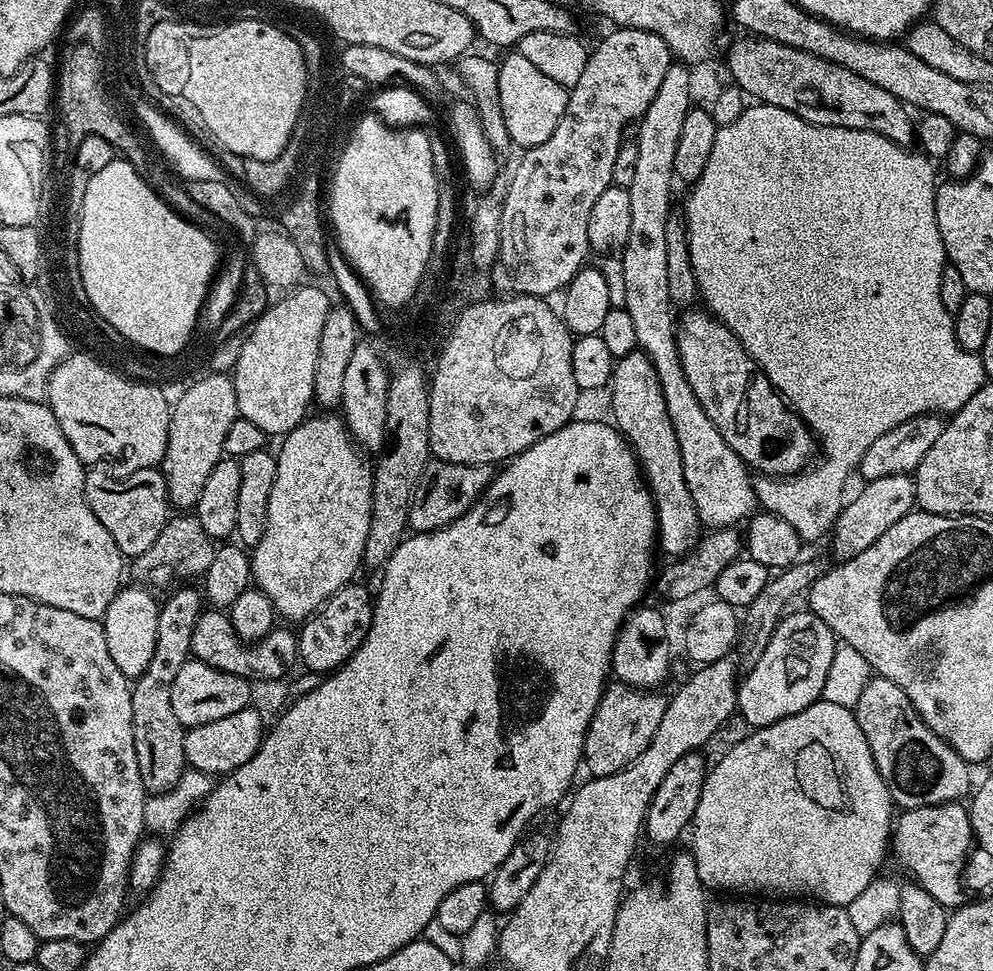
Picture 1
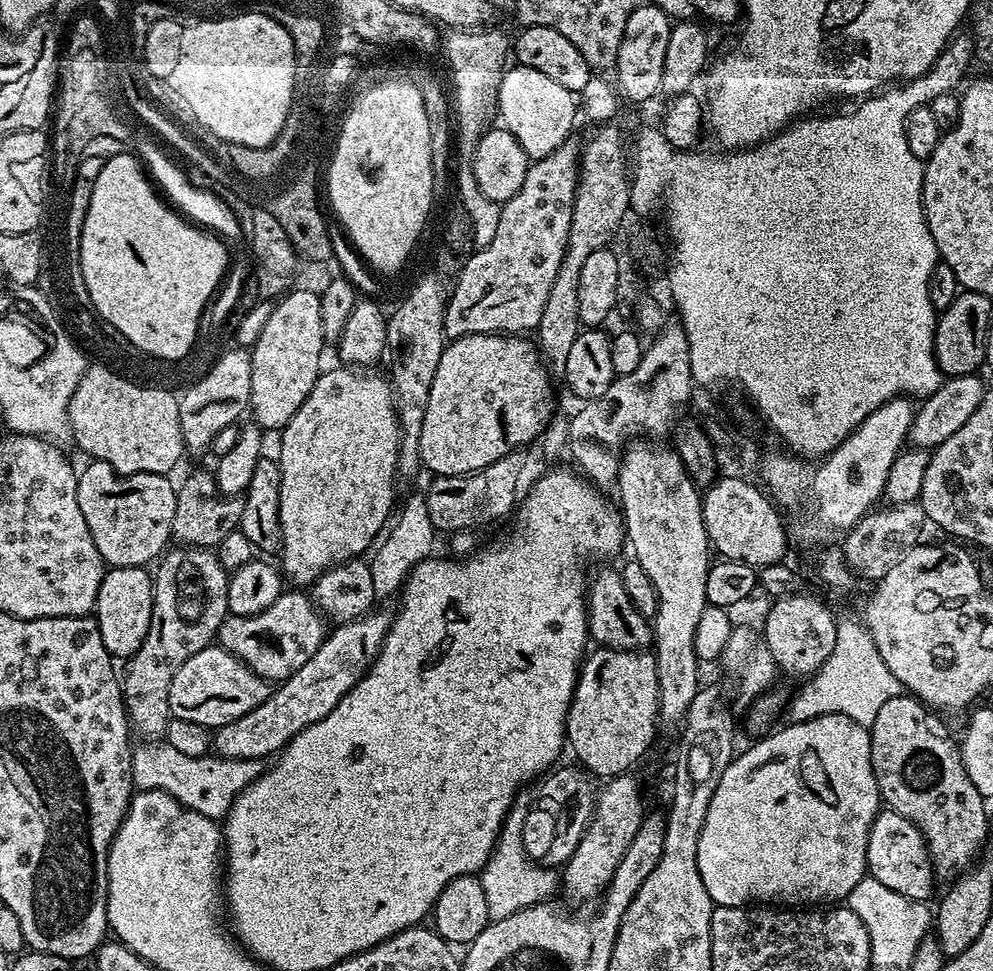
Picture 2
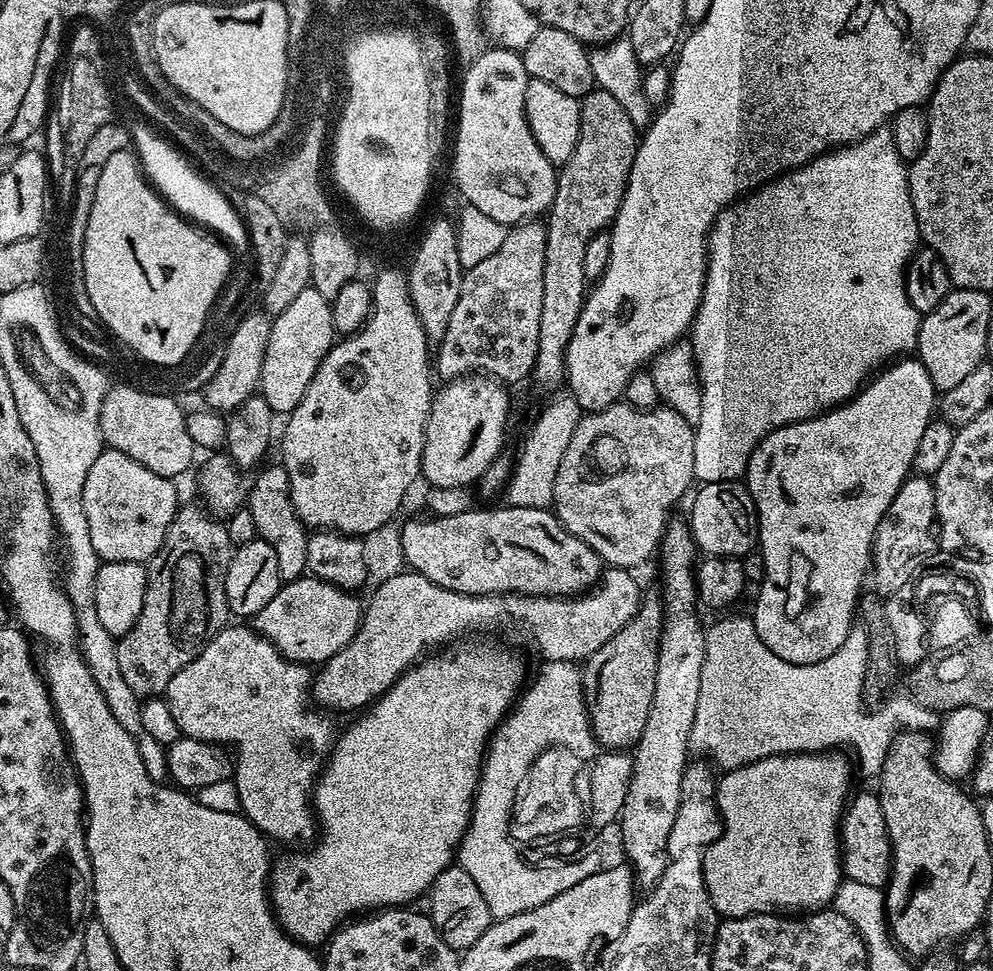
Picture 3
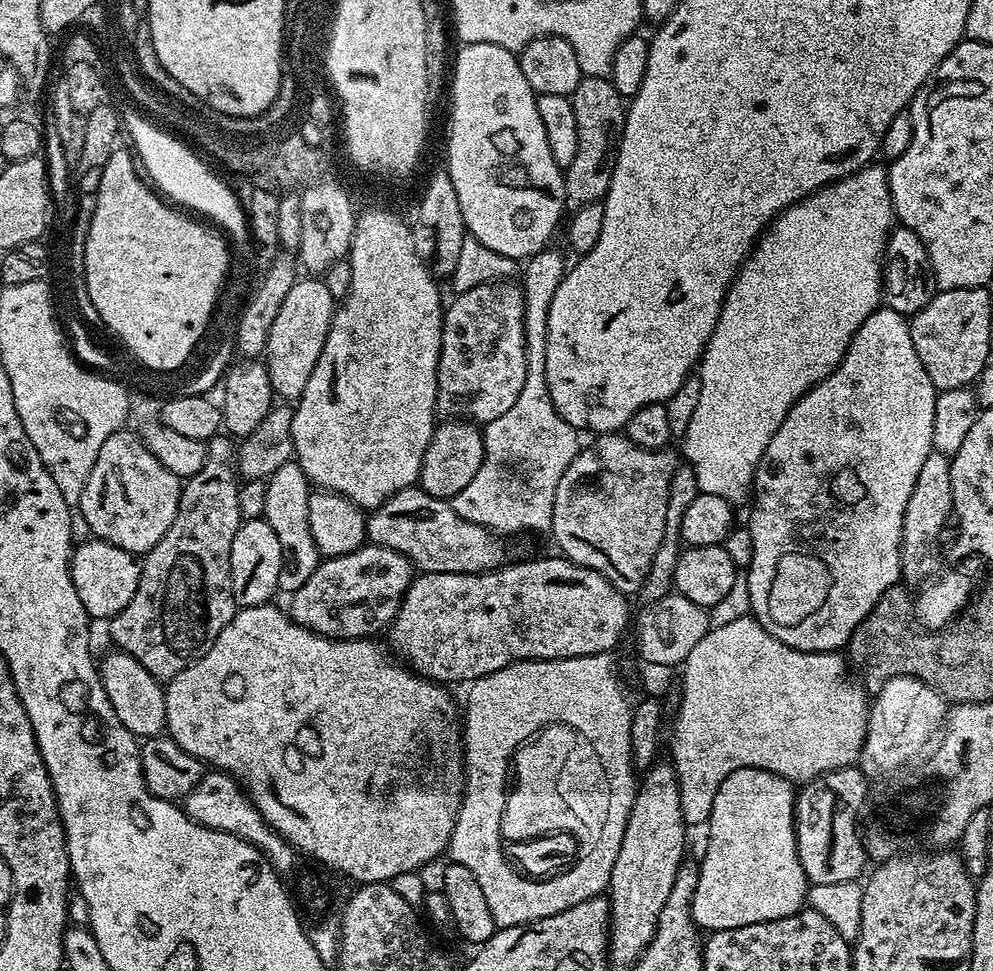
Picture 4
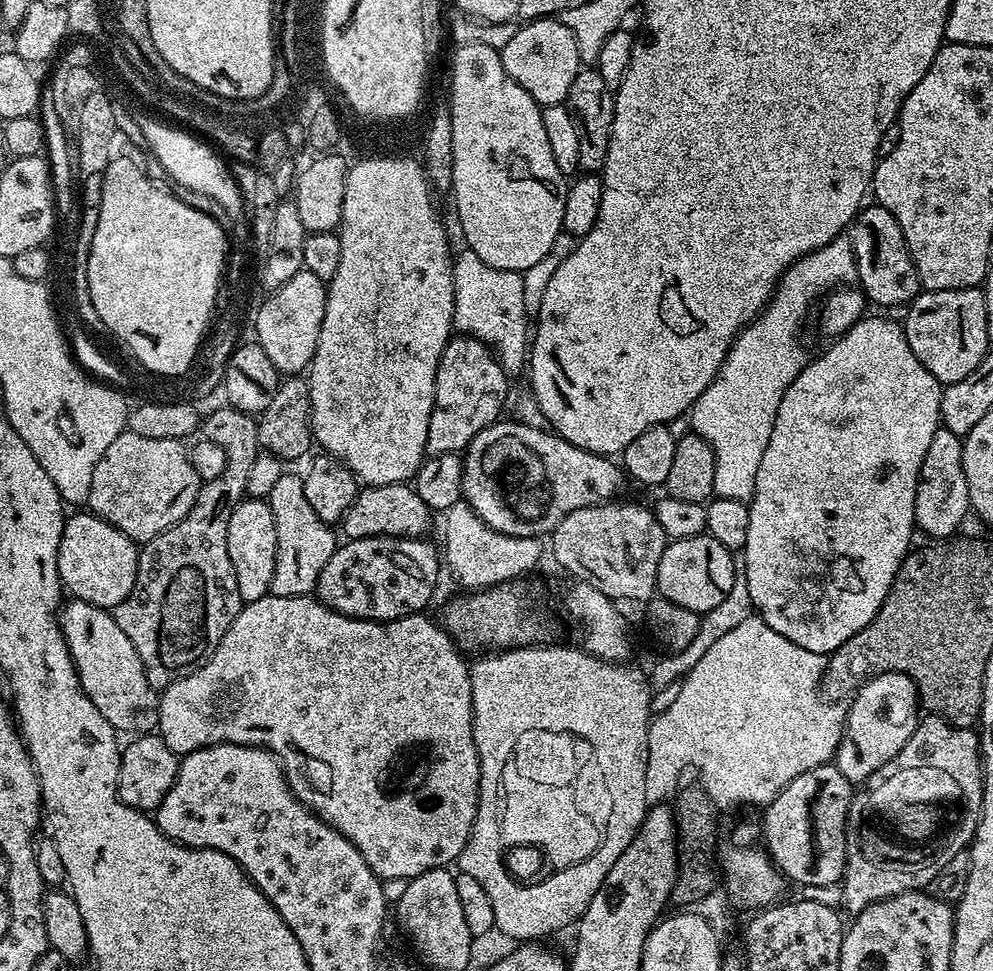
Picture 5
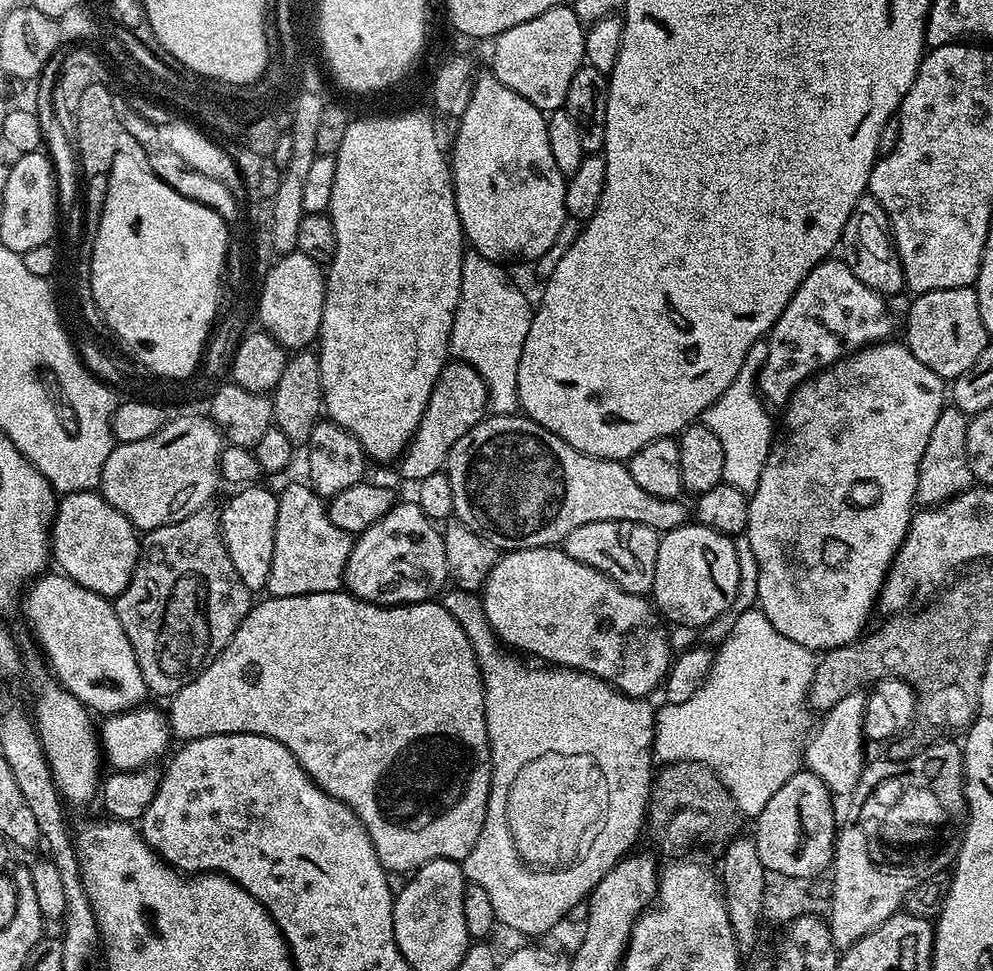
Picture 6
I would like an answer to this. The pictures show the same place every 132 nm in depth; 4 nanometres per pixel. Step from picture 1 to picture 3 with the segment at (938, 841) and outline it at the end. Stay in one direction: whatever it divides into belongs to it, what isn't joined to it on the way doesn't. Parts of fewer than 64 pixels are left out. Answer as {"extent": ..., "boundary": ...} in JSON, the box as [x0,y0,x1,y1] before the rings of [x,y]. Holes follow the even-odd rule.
{"extent":[840,791,892,889],"boundary":[[[875,791],[860,792],[855,796],[856,793],[845,807],[840,825],[842,872],[849,880],[883,889],[892,872],[892,843],[880,809],[880,798]]]}

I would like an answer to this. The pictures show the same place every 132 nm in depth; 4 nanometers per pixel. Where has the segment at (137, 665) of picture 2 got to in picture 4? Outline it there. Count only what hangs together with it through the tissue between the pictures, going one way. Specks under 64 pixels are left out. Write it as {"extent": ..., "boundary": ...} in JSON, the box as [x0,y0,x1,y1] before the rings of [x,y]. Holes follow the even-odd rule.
{"extent":[106,434,242,682],"boundary":[[[217,434],[207,441],[208,457],[202,466],[202,470],[198,470],[198,474],[187,477],[183,481],[180,489],[180,501],[178,502],[178,514],[174,518],[174,522],[170,526],[170,530],[166,530],[166,534],[158,542],[158,546],[154,546],[143,557],[140,565],[140,577],[138,578],[138,590],[134,590],[134,598],[130,598],[130,602],[126,602],[126,606],[111,620],[107,621],[106,628],[112,635],[112,640],[119,651],[130,654],[142,664],[146,666],[146,670],[150,670],[150,674],[154,679],[167,682],[175,678],[180,671],[188,665],[189,662],[202,658],[202,654],[206,654],[206,650],[210,650],[210,646],[214,646],[214,638],[218,638],[218,634],[222,634],[222,630],[232,621],[232,616],[238,611],[234,602],[234,594],[230,586],[230,542],[234,542],[234,534],[238,530],[238,526],[242,523],[242,517],[238,510],[238,473],[234,467],[234,444],[227,435]]]}

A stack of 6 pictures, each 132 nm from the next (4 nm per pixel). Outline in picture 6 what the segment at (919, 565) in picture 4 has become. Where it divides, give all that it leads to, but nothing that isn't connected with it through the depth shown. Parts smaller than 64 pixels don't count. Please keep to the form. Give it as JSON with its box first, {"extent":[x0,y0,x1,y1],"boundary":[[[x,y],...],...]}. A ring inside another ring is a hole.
{"extent":[917,406,974,505],"boundary":[[[945,406],[938,414],[938,422],[934,422],[934,430],[930,433],[930,442],[926,442],[926,454],[922,454],[922,462],[918,466],[917,505],[945,504],[973,487],[974,477],[966,450],[969,419],[965,412],[955,406]]]}

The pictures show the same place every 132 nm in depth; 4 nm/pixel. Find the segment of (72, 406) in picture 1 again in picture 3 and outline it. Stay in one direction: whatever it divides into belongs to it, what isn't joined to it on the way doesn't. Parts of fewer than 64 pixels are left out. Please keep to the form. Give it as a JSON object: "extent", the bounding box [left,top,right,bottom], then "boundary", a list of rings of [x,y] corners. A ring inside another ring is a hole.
{"extent":[100,388,198,478],"boundary":[[[125,388],[114,393],[106,393],[100,411],[100,429],[104,435],[107,447],[118,450],[134,462],[142,462],[146,470],[154,470],[154,474],[177,478],[192,464],[192,459],[198,456],[198,449],[190,442],[190,434],[186,430],[186,412],[181,401],[161,398],[157,396],[143,396],[138,392],[131,392]]]}

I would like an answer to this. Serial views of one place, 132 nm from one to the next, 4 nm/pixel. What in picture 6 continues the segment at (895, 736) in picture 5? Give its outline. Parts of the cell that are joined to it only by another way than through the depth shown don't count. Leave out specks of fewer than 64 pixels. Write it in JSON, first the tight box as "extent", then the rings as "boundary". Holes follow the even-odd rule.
{"extent":[803,691,866,797],"boundary":[[[863,691],[851,692],[842,698],[830,709],[823,713],[820,729],[809,735],[808,742],[804,746],[803,763],[807,771],[813,772],[828,788],[828,791],[837,797],[847,797],[858,786],[860,775],[866,765],[864,758],[864,702],[866,696]]]}

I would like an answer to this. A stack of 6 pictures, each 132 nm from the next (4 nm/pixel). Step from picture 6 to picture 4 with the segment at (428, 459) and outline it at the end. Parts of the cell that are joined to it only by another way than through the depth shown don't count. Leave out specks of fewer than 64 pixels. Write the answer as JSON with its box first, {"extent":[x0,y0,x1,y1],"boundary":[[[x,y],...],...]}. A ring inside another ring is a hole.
{"extent":[436,282,526,426],"boundary":[[[497,282],[494,284],[483,284],[474,286],[470,290],[459,293],[455,297],[457,300],[450,303],[444,310],[444,325],[442,326],[442,338],[440,339],[440,361],[436,367],[436,411],[448,418],[459,418],[461,420],[471,420],[477,425],[483,426],[494,422],[501,414],[506,414],[510,406],[514,406],[514,401],[518,399],[518,394],[522,391],[526,379],[526,334],[523,328],[523,290],[516,282]]]}

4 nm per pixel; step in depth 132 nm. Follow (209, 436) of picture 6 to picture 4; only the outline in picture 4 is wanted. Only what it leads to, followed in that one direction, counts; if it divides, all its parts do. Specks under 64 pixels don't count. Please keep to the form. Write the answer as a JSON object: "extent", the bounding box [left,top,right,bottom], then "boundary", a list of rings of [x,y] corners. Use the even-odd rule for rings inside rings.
{"extent":[79,430,181,554],"boundary":[[[121,430],[110,434],[106,442],[102,442],[102,450],[98,450],[98,458],[94,462],[94,470],[90,470],[90,478],[86,478],[86,490],[82,490],[82,502],[79,510],[82,518],[86,518],[89,533],[97,540],[110,542],[110,546],[118,546],[133,554],[146,554],[170,530],[174,518],[178,514],[180,501],[181,477],[176,476],[150,450],[135,431]]]}

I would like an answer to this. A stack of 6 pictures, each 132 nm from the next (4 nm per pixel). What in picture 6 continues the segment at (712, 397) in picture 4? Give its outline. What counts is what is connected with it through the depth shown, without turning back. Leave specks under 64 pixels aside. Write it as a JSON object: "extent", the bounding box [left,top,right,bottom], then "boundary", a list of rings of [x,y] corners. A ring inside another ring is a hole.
{"extent":[702,342,774,494],"boundary":[[[761,342],[749,350],[734,382],[730,382],[728,389],[706,409],[702,417],[703,424],[714,430],[714,434],[718,434],[718,442],[722,442],[722,454],[726,458],[726,463],[722,465],[724,483],[745,494],[756,491],[758,478],[762,478],[762,470],[768,461],[768,451],[774,443],[769,409],[758,391],[760,367],[764,364],[767,349],[767,343]]]}

